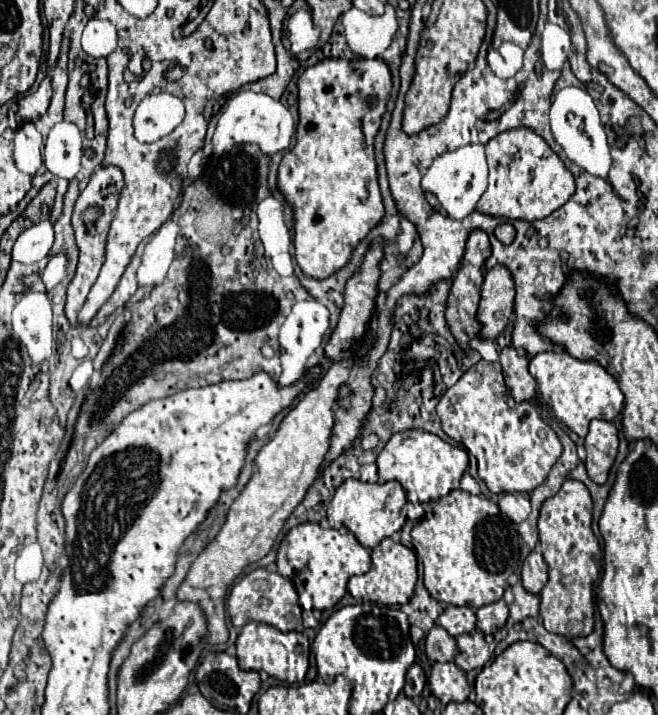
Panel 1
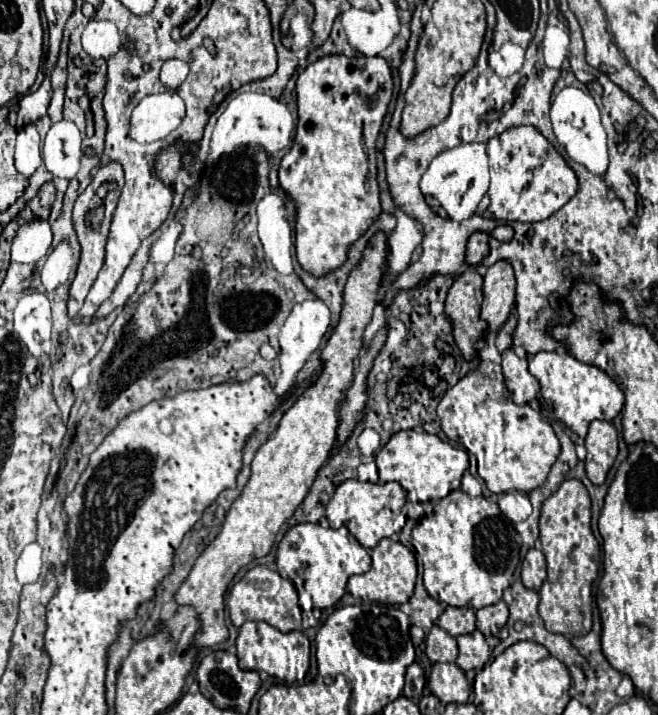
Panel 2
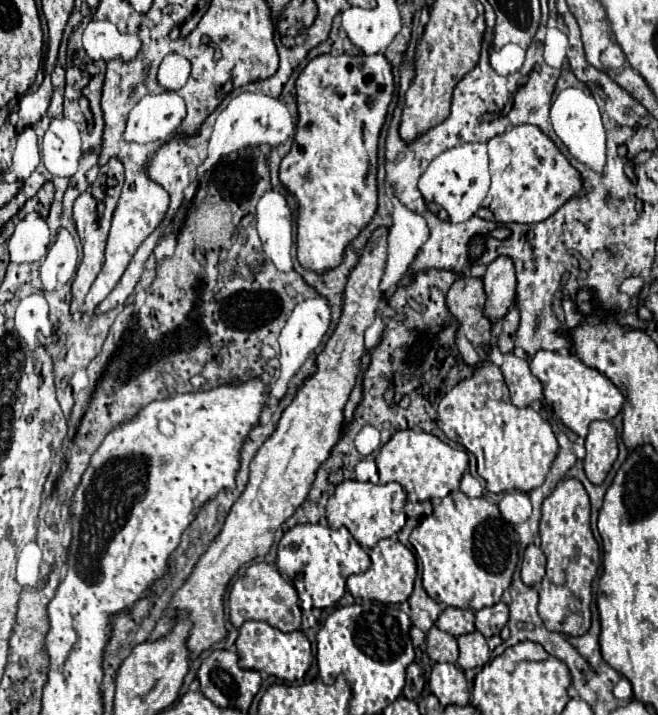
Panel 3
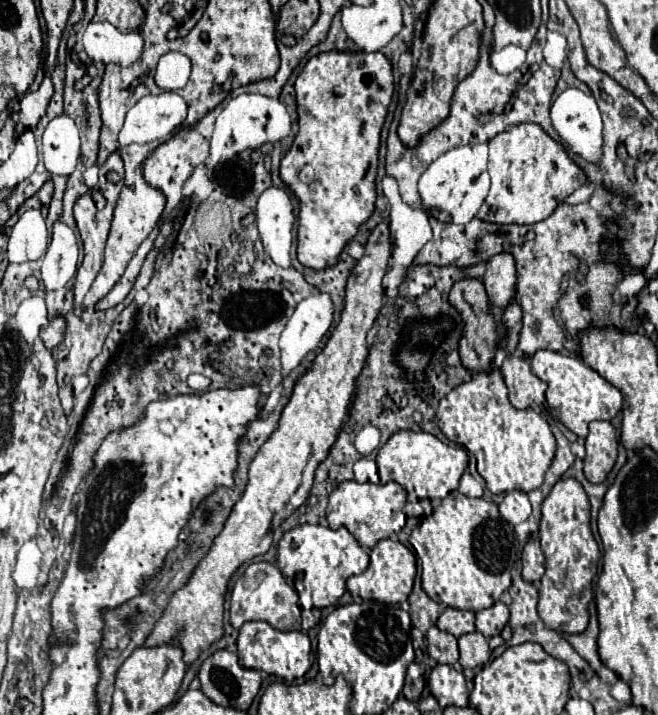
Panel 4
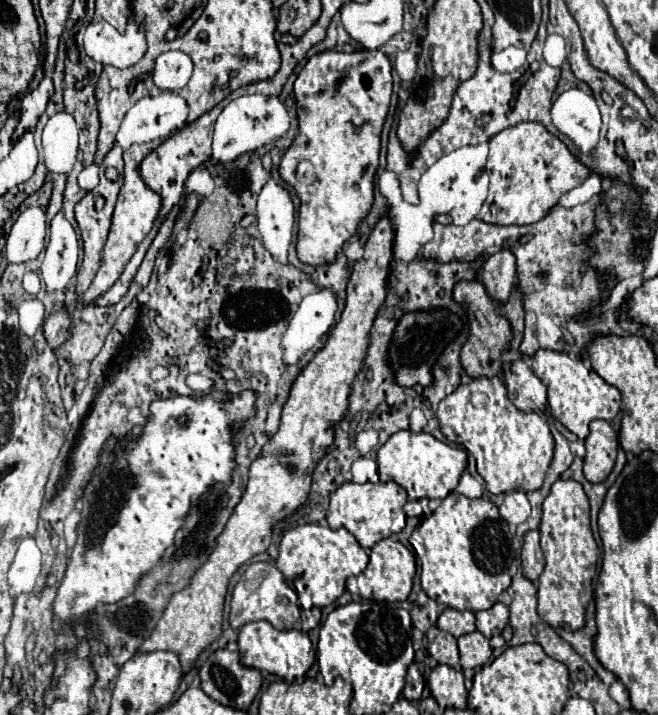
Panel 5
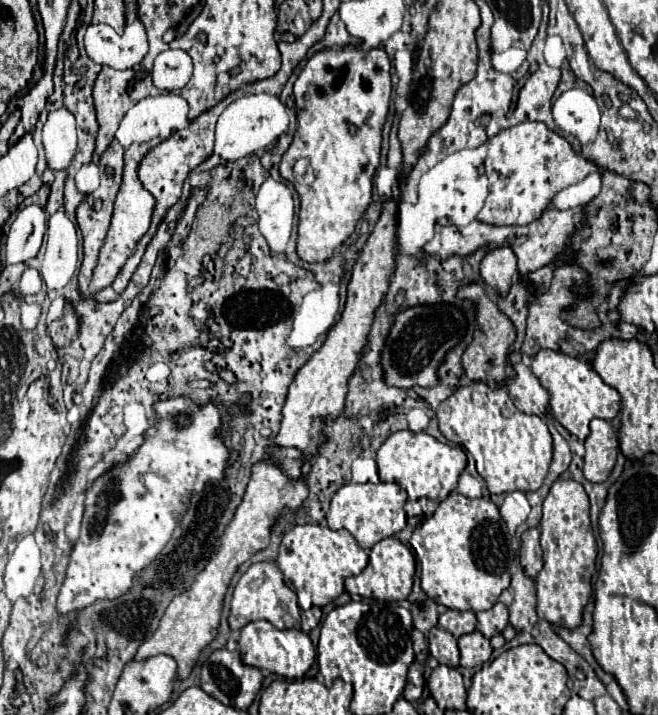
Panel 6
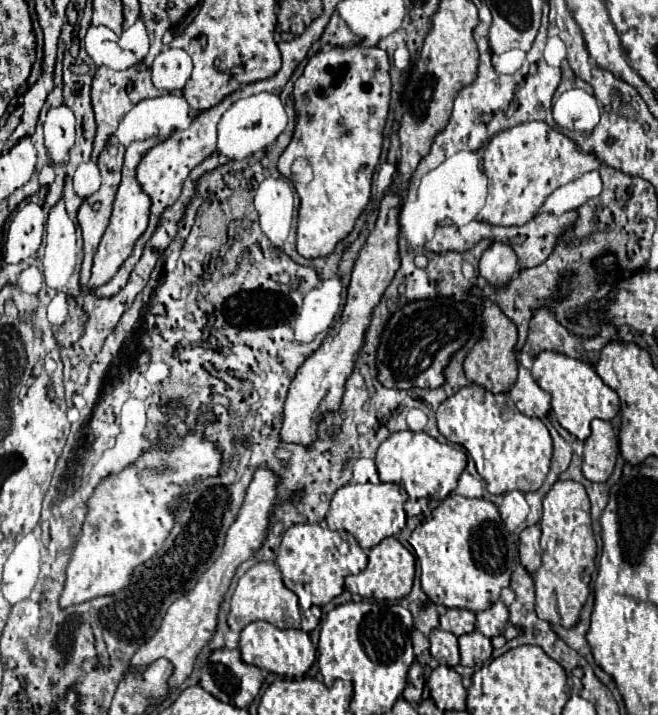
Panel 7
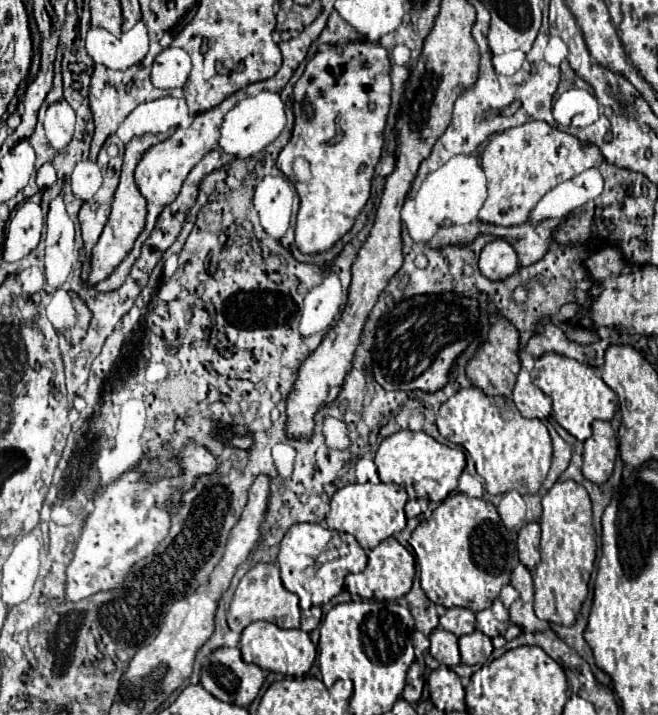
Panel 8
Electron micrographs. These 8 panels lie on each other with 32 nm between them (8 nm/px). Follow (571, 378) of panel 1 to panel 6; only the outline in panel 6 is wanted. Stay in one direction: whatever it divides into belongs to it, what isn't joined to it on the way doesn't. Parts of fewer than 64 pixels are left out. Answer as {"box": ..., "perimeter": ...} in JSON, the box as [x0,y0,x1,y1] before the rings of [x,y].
{"box":[532,350,620,440],"perimeter":[[[540,350],[534,356],[532,362],[532,372],[540,380],[540,384],[548,390],[550,394],[550,410],[554,418],[578,440],[586,440],[590,434],[590,420],[602,418],[602,420],[612,420],[618,410],[620,410],[620,396],[614,388],[604,384],[604,380],[594,372],[594,368],[578,358],[564,356],[562,352],[552,352],[552,350]]]}

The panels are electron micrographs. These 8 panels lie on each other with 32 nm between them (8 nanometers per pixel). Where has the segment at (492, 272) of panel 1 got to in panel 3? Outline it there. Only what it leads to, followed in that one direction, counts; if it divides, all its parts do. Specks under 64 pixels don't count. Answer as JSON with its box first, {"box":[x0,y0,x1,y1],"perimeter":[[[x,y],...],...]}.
{"box":[484,256,516,322],"perimeter":[[[498,256],[484,274],[484,290],[486,290],[486,310],[484,314],[496,322],[502,318],[508,308],[516,300],[516,274],[510,256]]]}

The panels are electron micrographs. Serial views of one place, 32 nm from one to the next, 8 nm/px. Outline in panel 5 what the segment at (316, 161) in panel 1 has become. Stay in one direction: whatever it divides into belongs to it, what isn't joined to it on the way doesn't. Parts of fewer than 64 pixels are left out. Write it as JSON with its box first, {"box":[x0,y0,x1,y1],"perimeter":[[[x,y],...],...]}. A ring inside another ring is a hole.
{"box":[280,50,392,264],"perimeter":[[[326,50],[314,54],[294,82],[298,134],[282,156],[280,176],[294,186],[300,198],[296,248],[304,264],[332,262],[372,206],[380,132],[392,96],[390,72],[390,60],[382,50]],[[300,160],[310,160],[316,170],[316,180],[310,186],[294,178]]]}

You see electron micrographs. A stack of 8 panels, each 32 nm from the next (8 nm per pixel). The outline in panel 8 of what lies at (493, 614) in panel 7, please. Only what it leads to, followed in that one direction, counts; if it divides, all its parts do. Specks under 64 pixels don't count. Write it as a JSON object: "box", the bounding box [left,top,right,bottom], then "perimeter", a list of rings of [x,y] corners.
{"box":[476,600,510,638],"perimeter":[[[496,600],[490,608],[476,614],[476,628],[490,638],[502,636],[506,632],[508,624],[510,624],[508,610],[504,608],[504,604],[500,600]]]}

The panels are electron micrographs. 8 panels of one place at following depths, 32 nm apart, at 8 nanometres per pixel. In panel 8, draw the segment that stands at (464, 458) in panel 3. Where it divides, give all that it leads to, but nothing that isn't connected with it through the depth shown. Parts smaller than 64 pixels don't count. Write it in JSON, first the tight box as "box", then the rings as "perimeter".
{"box":[376,430,466,502],"perimeter":[[[402,430],[382,440],[376,450],[376,468],[382,482],[394,482],[406,488],[408,498],[428,498],[434,502],[442,502],[450,492],[458,488],[458,478],[466,466],[466,456],[458,448],[450,448],[446,444],[436,442],[424,430],[412,432]]]}

